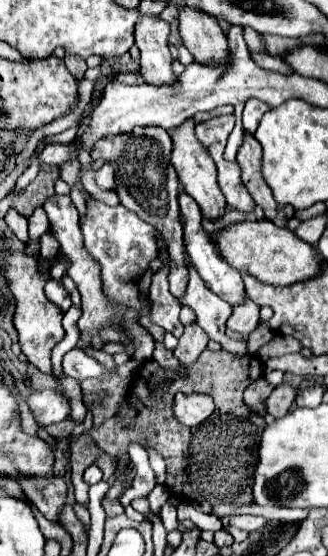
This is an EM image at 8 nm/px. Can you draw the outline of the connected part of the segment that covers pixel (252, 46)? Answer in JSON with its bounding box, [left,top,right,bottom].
[245,29,267,53]

